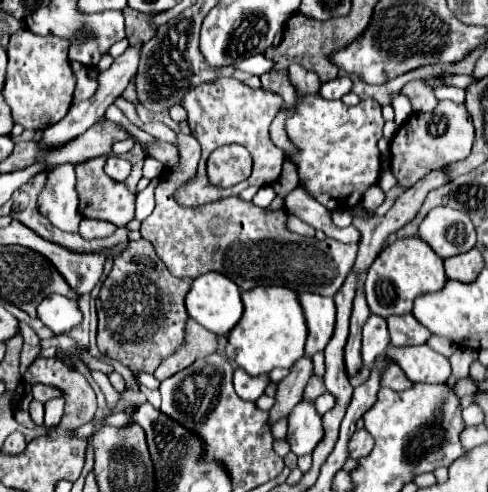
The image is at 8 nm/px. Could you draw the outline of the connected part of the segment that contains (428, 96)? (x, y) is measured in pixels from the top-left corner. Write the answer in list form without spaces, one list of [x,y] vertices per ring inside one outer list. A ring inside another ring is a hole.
[[[422,78],[413,80],[407,83],[403,89],[402,94],[408,94],[414,100],[414,112],[430,112],[438,100],[434,96],[434,88],[428,86],[430,78]]]

